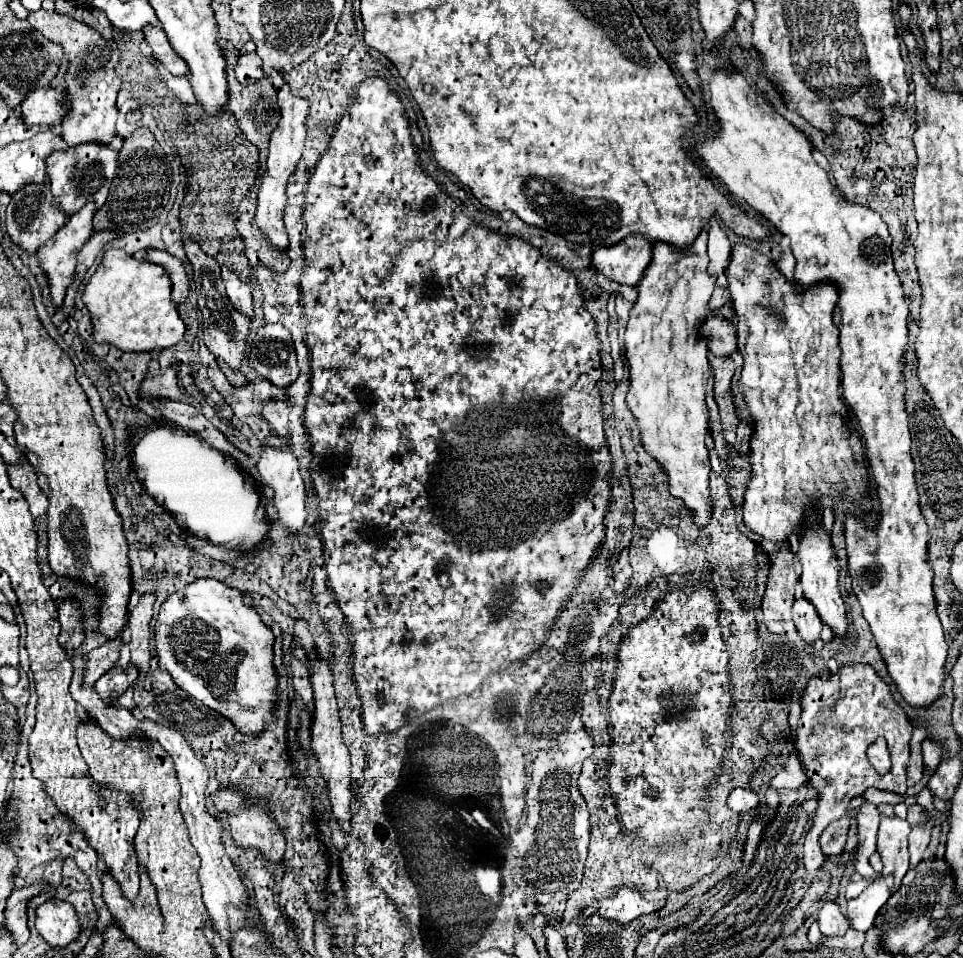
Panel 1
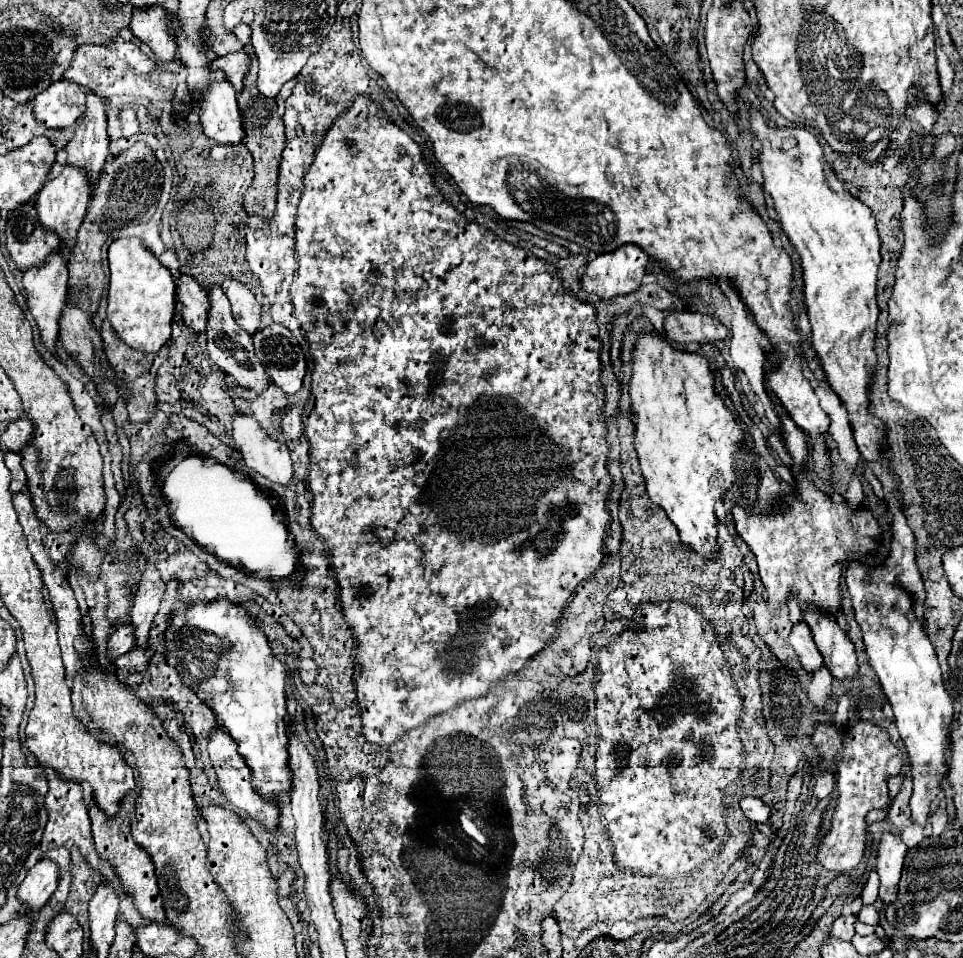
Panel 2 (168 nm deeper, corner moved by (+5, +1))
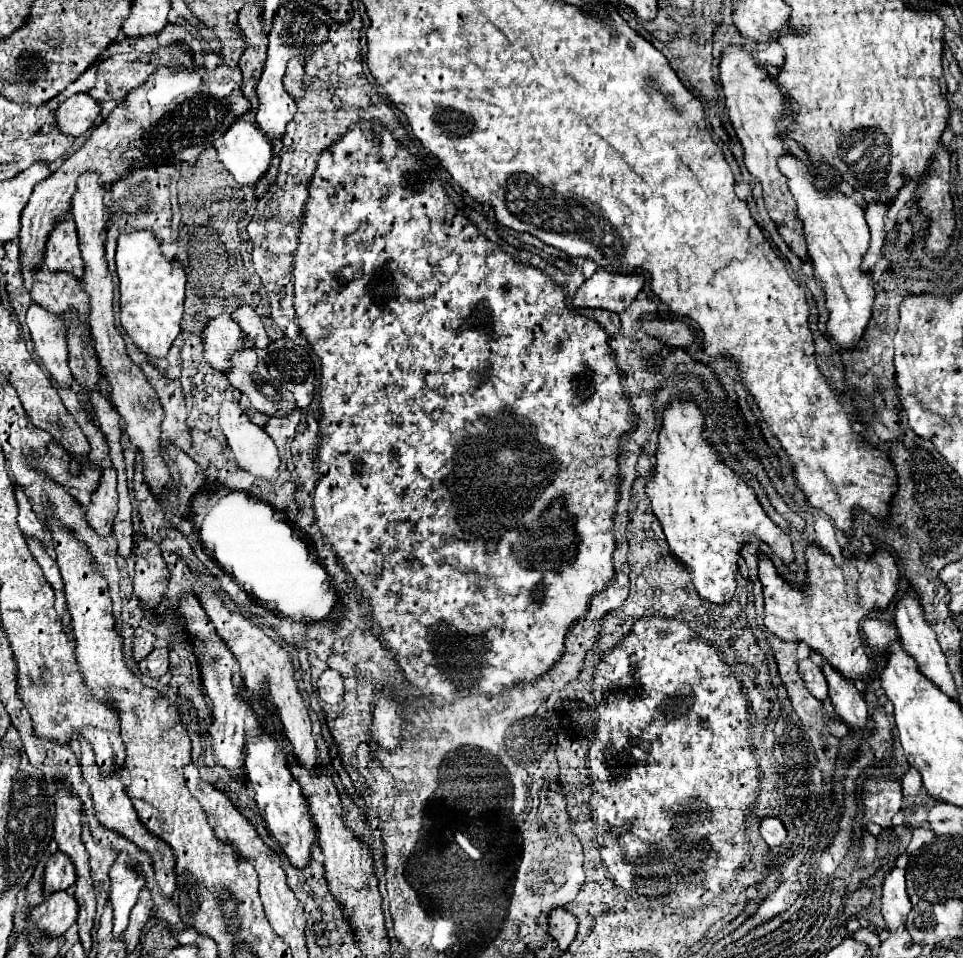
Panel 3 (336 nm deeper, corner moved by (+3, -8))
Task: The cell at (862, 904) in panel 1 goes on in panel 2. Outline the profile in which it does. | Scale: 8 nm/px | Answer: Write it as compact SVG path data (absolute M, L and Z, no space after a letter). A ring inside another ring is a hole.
M842 915L842 917L838 917L834 921L834 925L832 925L830 937L832 939L840 939L840 941L850 941L854 937L854 923L856 921L858 919L854 915Z

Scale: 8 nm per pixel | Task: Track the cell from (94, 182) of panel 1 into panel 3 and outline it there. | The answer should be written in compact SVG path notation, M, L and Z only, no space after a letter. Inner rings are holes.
M68 212L62 220L54 224L54 230L46 242L44 266L50 270L66 270L76 278L82 278L84 262L78 248L78 232L74 224L74 214Z

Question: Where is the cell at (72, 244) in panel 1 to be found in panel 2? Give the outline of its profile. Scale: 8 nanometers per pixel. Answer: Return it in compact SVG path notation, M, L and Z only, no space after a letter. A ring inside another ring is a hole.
M52 253L48 257L48 263L40 269L30 269L24 273L24 279L22 279L22 285L26 289L26 305L30 309L30 313L34 315L36 319L36 325L38 325L38 331L40 331L40 339L44 343L44 347L54 355L58 357L58 351L56 351L56 343L58 343L58 319L62 315L62 309L66 305L66 295L68 295L68 269L66 269L66 263L62 259L62 253Z

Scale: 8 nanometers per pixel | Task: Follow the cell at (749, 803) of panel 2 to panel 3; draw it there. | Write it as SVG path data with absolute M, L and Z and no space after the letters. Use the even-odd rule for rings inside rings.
M762 818L760 820L760 834L764 838L764 842L770 846L770 848L778 848L784 844L786 840L786 830L782 826L782 822L778 818Z

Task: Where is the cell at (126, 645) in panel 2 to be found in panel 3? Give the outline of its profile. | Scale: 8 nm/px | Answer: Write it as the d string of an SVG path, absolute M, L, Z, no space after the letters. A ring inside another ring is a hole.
M138 628L134 634L134 646L132 646L132 658L134 662L140 662L142 658L146 658L152 652L152 644L154 644L154 636L150 632L146 632L144 628Z

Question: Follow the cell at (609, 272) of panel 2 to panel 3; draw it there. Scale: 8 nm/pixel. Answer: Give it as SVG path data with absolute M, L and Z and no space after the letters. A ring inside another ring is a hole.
M596 270L574 294L572 302L580 308L602 308L608 312L624 312L644 286L642 274L614 274Z

